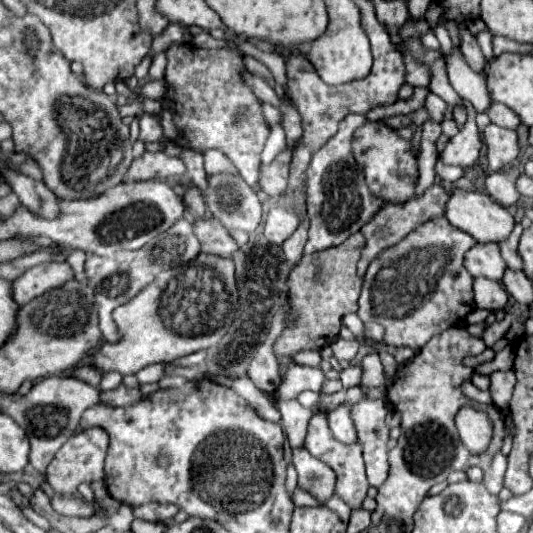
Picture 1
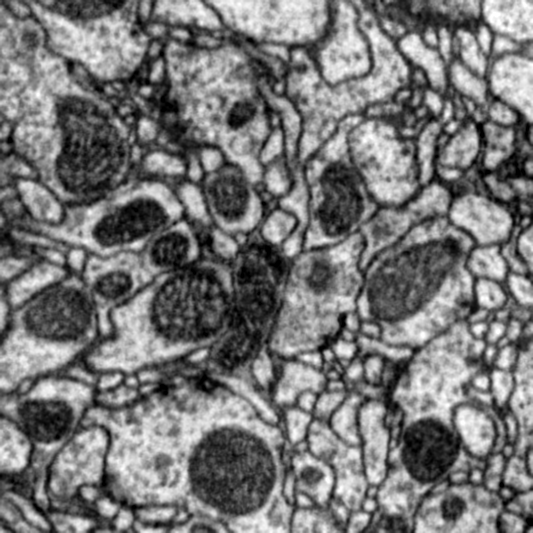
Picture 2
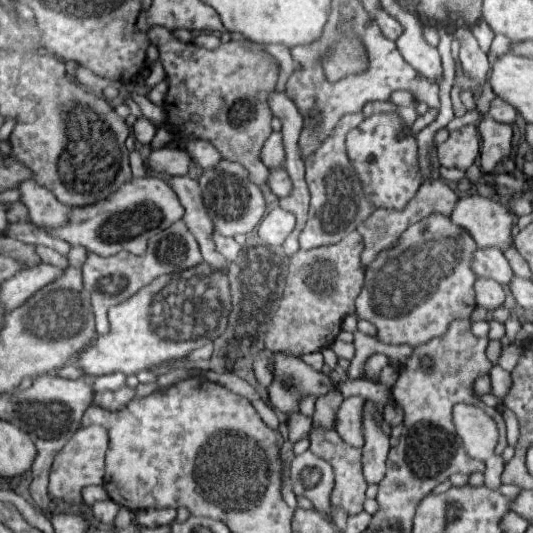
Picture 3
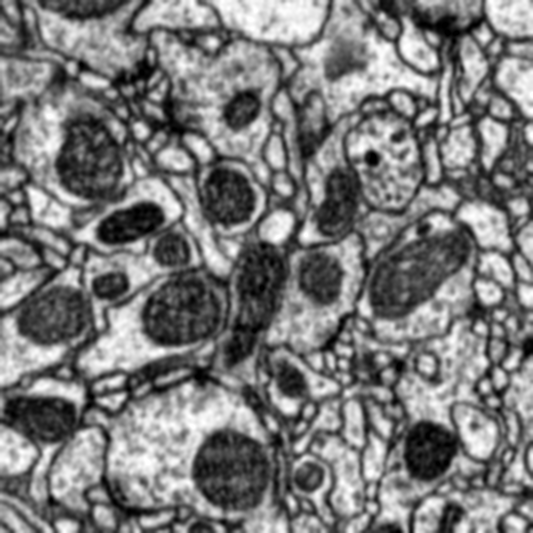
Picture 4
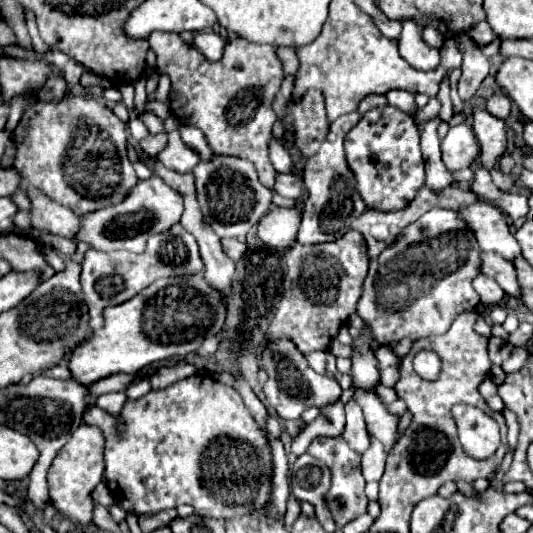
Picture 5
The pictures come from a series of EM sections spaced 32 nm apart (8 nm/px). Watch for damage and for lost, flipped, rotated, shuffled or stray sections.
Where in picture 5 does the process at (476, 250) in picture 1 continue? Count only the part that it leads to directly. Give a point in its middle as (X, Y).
(493, 266)

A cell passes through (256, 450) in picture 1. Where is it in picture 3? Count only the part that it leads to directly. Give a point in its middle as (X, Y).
(196, 446)

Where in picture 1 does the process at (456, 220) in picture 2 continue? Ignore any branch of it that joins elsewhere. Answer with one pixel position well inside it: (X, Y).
(475, 212)

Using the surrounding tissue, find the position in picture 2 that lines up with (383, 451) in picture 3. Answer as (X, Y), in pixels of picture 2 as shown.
(383, 451)

